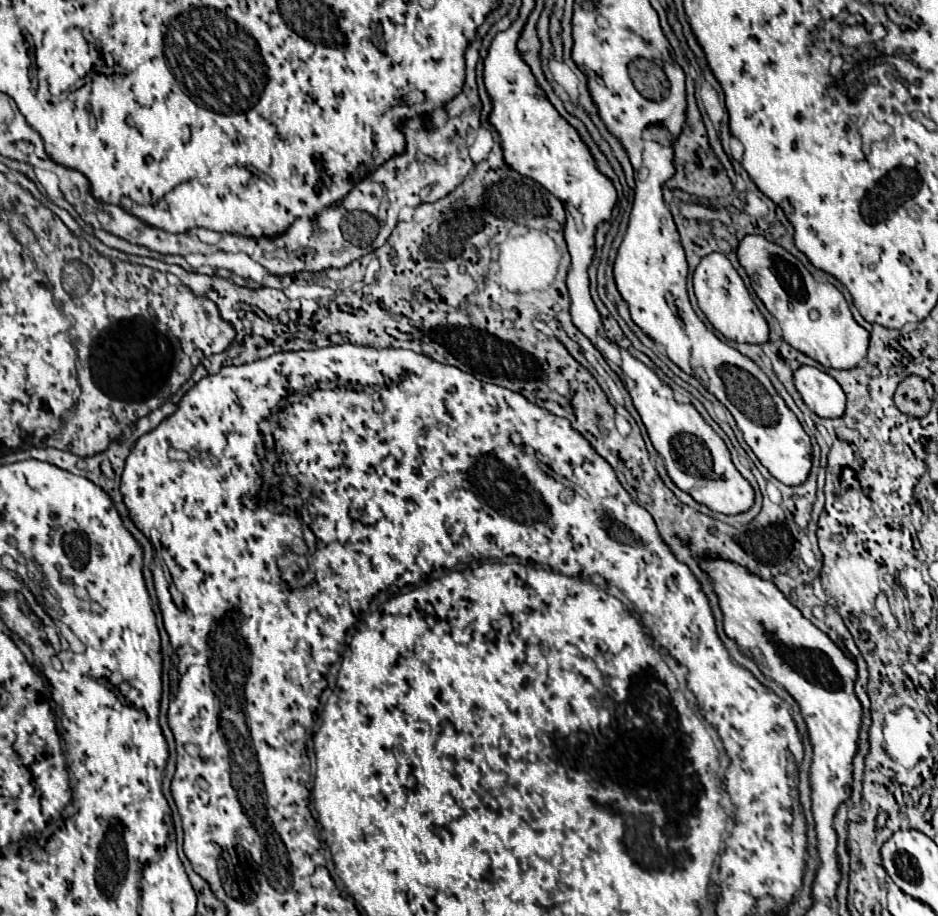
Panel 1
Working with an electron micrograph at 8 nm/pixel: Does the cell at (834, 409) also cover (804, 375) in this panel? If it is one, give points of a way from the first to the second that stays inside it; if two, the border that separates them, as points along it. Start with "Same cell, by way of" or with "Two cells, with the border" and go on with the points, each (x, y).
Same cell, by way of (816, 394)

